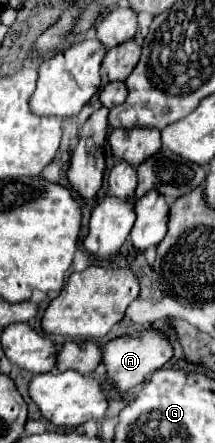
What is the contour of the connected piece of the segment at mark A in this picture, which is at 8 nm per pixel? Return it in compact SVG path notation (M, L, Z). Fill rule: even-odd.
M140 330L134 334L126 334L120 338L112 338L102 348L102 364L106 366L106 374L110 380L116 382L118 392L124 396L130 388L138 386L146 380L148 374L162 368L172 358L172 346L166 342L164 334L156 330Z

